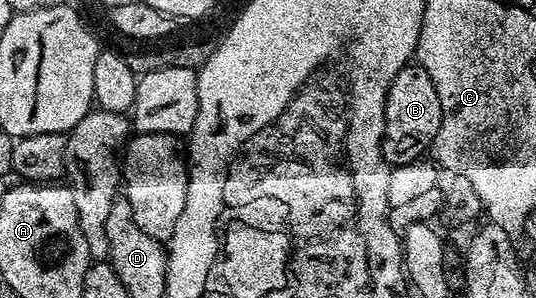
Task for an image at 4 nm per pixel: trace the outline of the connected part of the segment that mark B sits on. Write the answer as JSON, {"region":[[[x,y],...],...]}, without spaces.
{"region":[[[416,62],[406,64],[403,70],[395,74],[391,86],[385,95],[385,138],[383,147],[385,149],[385,161],[390,166],[407,164],[418,161],[432,149],[435,138],[439,134],[439,126],[443,118],[443,110],[439,102],[439,94],[435,94],[435,86],[431,78],[427,78],[427,70]]]}

